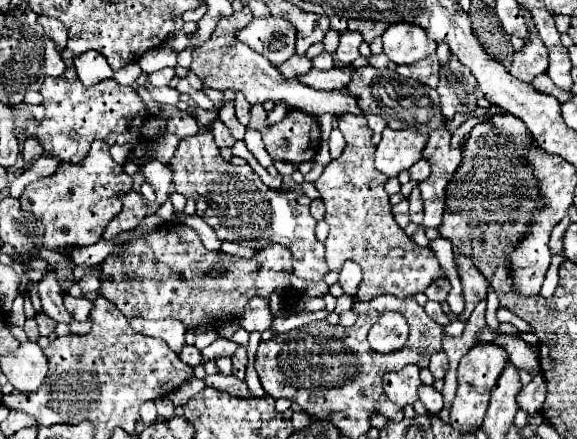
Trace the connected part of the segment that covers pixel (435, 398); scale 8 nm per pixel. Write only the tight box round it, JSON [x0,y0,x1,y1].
[419,385,443,415]

